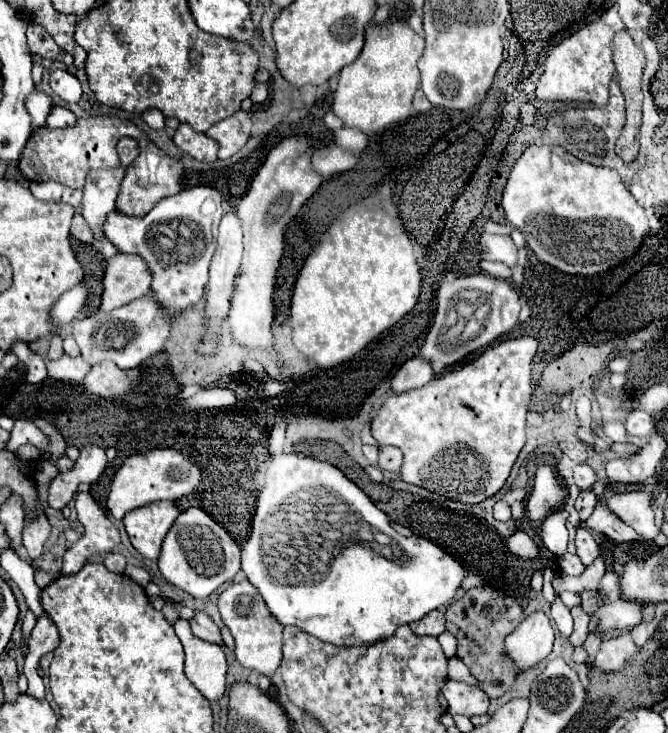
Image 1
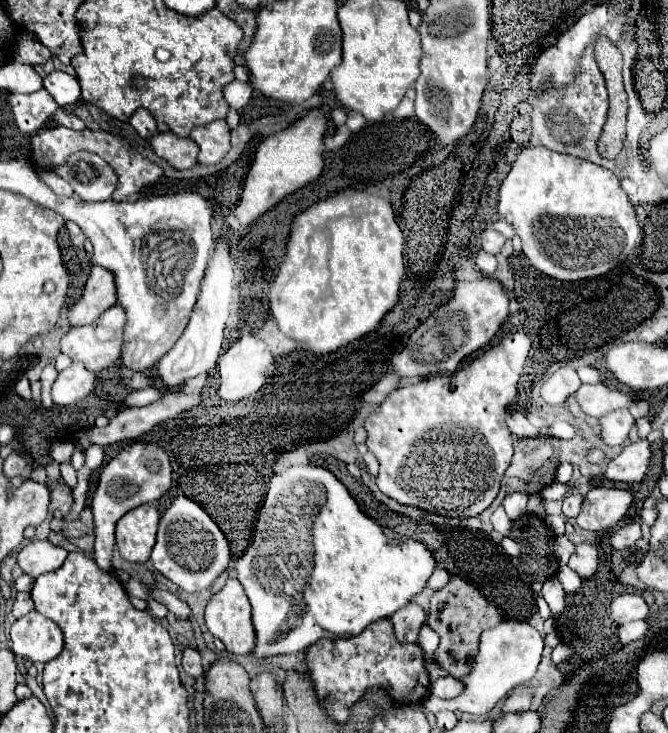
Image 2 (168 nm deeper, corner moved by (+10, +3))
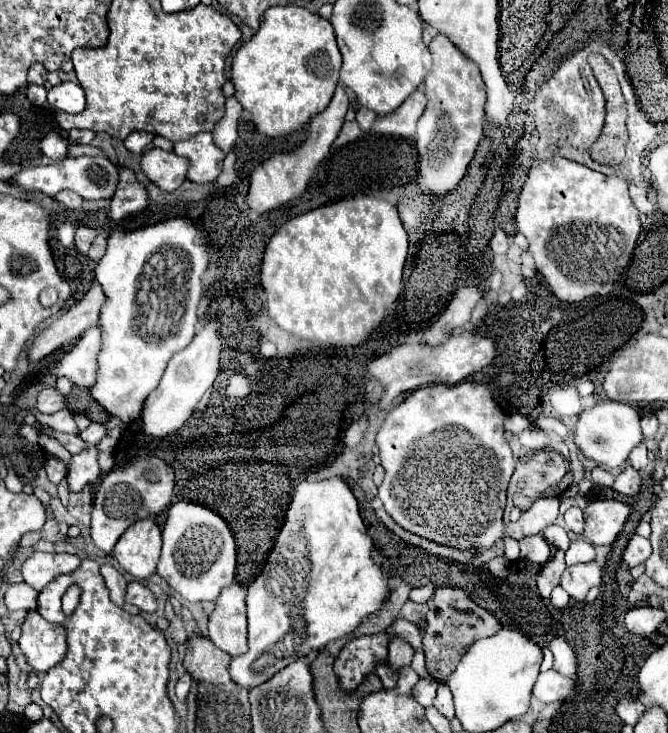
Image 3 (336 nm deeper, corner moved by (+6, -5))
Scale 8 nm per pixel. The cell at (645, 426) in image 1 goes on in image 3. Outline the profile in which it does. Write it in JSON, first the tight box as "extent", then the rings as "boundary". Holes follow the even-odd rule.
{"extent":[574,400,642,468],"boundary":[[[606,400],[602,404],[596,404],[590,410],[580,412],[580,420],[574,430],[574,442],[586,454],[588,458],[596,460],[598,466],[618,468],[628,458],[630,450],[642,442],[642,430],[640,430],[640,414],[622,402]]]}

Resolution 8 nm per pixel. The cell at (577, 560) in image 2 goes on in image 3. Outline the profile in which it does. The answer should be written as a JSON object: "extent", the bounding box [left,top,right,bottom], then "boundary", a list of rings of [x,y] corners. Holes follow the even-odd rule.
{"extent":[560,562,600,600],"boundary":[[[586,562],[586,564],[576,564],[576,566],[570,566],[564,576],[562,576],[562,582],[560,586],[576,600],[584,600],[588,590],[592,586],[598,586],[600,584],[600,566],[596,562]]]}

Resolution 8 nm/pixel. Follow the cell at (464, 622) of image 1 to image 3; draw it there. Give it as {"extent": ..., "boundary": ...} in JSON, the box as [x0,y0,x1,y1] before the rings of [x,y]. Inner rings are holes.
{"extent":[424,586,500,682],"boundary":[[[438,586],[434,598],[430,600],[430,610],[426,614],[426,630],[424,630],[424,654],[426,668],[430,674],[442,682],[460,662],[464,652],[480,638],[492,636],[500,630],[500,622],[494,614],[480,608],[462,588]]]}

